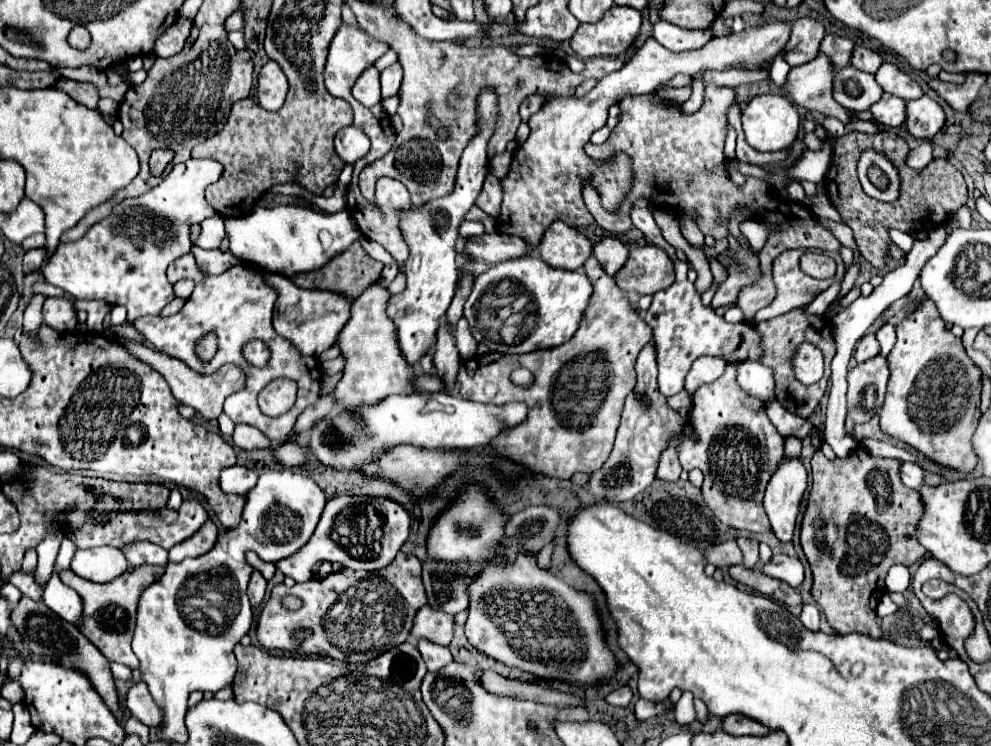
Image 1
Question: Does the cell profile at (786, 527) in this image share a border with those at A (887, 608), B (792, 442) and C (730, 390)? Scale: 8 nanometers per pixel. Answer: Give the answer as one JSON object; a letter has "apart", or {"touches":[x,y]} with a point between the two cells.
{"A":"apart","B":{"touches":[791,457]},"C":{"touches":[764,493]}}

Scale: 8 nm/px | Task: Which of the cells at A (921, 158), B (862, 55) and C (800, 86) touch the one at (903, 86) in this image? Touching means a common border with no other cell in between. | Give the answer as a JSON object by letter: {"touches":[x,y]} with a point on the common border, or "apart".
{"A":"apart","B":{"touches":[879,66]},"C":"apart"}

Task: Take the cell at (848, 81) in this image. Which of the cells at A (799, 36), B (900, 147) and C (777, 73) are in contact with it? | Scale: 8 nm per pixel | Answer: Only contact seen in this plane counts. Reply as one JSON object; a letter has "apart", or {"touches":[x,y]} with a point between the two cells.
{"A":"apart","B":"apart","C":"apart"}

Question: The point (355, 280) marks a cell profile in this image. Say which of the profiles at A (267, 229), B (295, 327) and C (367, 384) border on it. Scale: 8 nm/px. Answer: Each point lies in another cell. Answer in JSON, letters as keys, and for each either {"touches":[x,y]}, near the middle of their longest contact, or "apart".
{"A":{"touches":[322,265]},"B":{"touches":[321,289]},"C":{"touches":[363,291]}}

